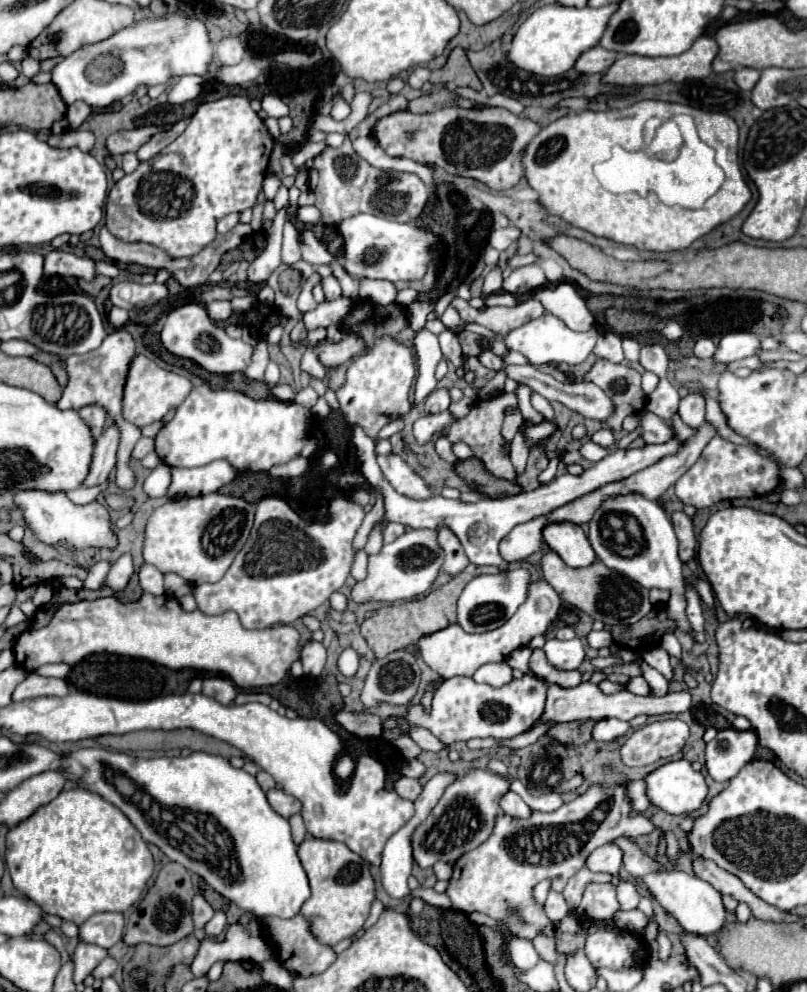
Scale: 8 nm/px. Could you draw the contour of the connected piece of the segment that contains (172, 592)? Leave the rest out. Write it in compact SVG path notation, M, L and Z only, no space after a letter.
M166 573L164 575L164 587L166 587L166 593L174 599L190 595L190 591L192 591L192 585L176 573Z

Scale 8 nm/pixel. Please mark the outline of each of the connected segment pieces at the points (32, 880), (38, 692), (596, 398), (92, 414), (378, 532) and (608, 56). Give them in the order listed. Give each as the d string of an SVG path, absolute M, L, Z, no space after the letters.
M74 787L8 831L6 867L14 887L42 911L80 925L94 913L130 909L154 873L154 859L136 827L116 805Z
M28 675L12 693L12 701L24 701L30 697L44 697L44 695L68 695L68 683L64 679L48 679L40 675Z
M488 347L482 349L482 353L478 355L478 359L480 359L480 363L482 363L484 367L488 367L488 369L492 369L492 371L504 369L506 377L510 377L510 379L514 379L514 381L520 381L520 383L526 383L532 391L544 395L548 401L560 401L560 403L566 405L568 409L572 409L572 411L576 411L576 413L580 413L580 415L584 415L584 417L588 417L588 419L606 421L606 419L610 417L610 413L612 413L612 401L608 399L608 395L604 395L604 391L600 391L600 387L596 387L596 385L592 385L592 383L582 383L582 381L580 381L580 383L558 383L552 375L538 371L534 365L506 365L506 363L504 363L500 357L496 357Z
M86 405L86 407L78 409L78 413L80 413L80 417L92 427L92 431L96 431L96 437L98 437L100 431L102 431L106 425L107 416L106 413L104 413L104 409L98 407L98 405Z
M378 525L374 531L372 531L372 535L370 535L370 539L368 539L368 545L366 545L366 555L374 555L380 552L383 546L383 535L382 535L382 525Z
M592 47L592 51L584 51L584 55L580 55L574 67L580 73L602 73L608 71L616 59L618 59L616 51L608 51L604 47Z

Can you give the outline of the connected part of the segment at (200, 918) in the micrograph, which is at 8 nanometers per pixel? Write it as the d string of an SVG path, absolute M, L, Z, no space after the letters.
M196 895L194 897L194 911L192 911L192 915L194 915L194 927L196 929L204 929L204 925L212 919L214 909L210 907L210 903L202 895Z

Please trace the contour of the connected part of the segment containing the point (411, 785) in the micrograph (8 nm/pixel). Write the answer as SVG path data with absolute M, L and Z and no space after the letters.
M400 777L400 779L396 781L396 785L394 785L394 791L396 791L400 797L404 797L404 799L414 801L414 799L420 795L422 787L420 787L420 781L418 781L418 779Z

